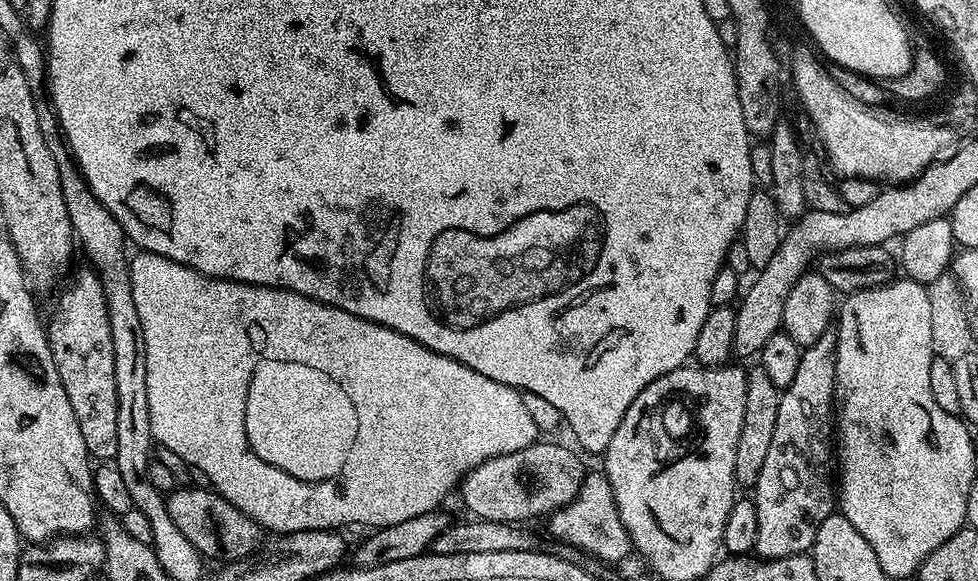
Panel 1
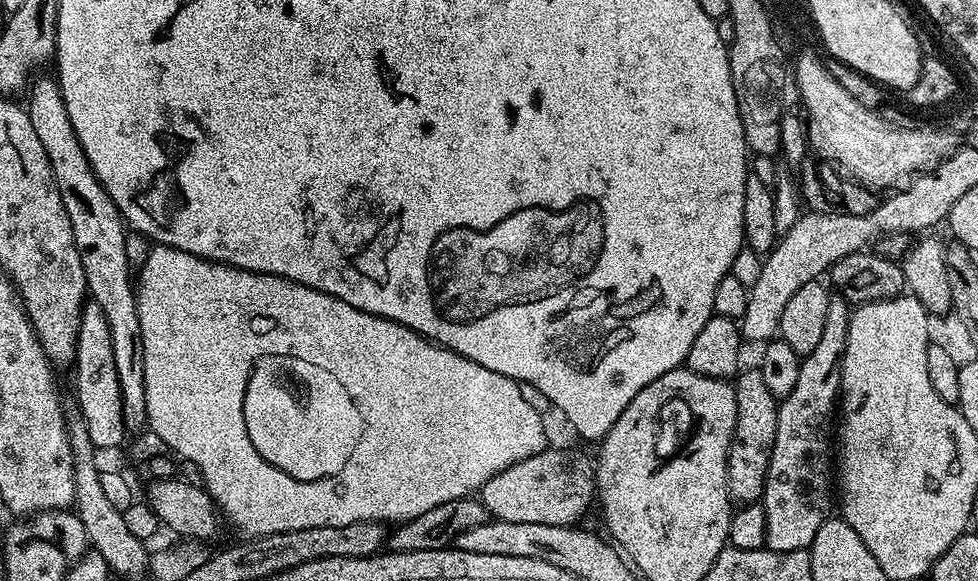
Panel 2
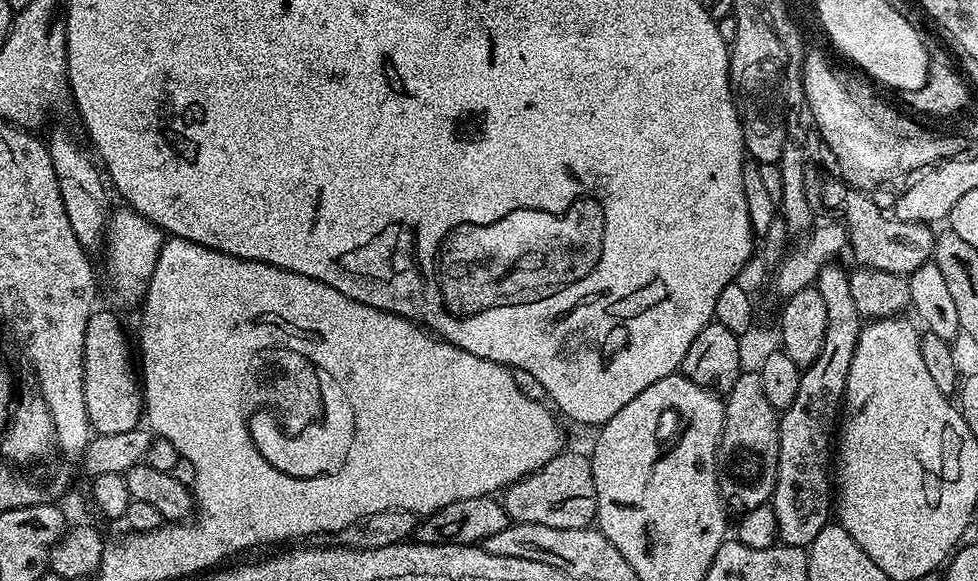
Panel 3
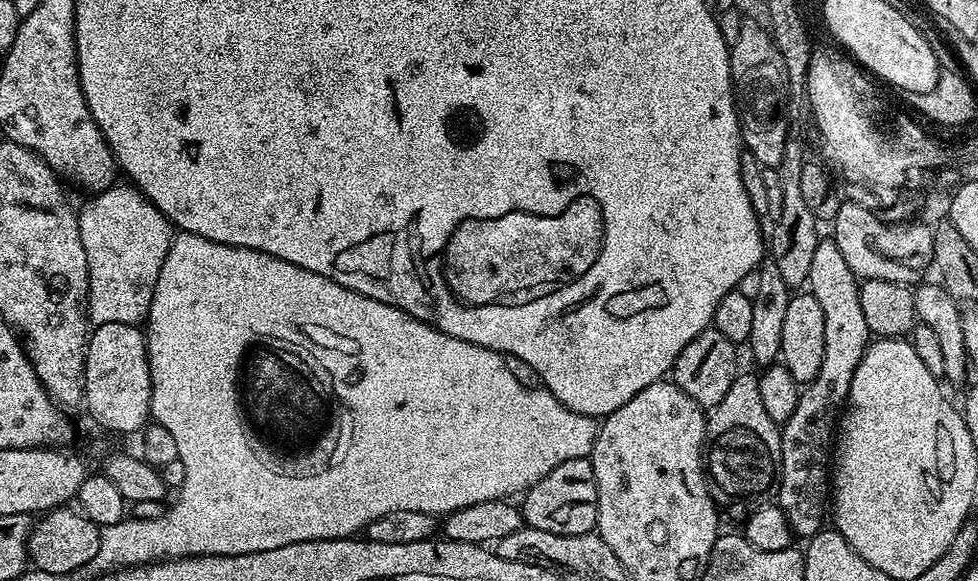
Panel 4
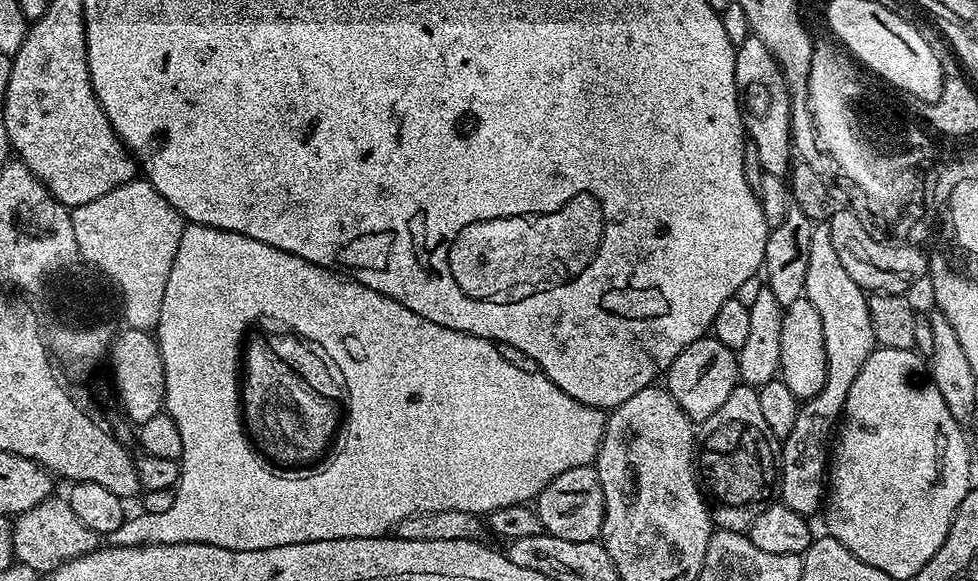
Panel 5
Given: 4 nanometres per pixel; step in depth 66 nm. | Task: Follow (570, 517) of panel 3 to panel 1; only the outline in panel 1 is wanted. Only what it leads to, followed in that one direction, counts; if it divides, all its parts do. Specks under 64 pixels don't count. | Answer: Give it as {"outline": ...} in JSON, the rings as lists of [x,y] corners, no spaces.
{"outline":[[[537,442],[535,444],[531,444],[530,446],[526,446],[522,450],[514,450],[514,454],[502,454],[501,456],[490,458],[486,462],[482,462],[474,470],[470,470],[469,472],[467,472],[467,474],[464,475],[464,479],[461,480],[458,485],[458,496],[461,496],[461,498],[464,499],[465,506],[468,507],[470,511],[472,511],[469,513],[471,513],[471,515],[475,517],[475,519],[493,520],[494,522],[502,522],[503,524],[511,524],[513,526],[516,526],[521,522],[528,522],[524,520],[536,520],[539,518],[539,516],[541,516],[541,518],[547,518],[551,516],[552,513],[557,512],[558,509],[562,506],[566,506],[578,494],[578,490],[582,486],[585,475],[586,467],[584,468],[583,462],[580,461],[579,458],[576,457],[575,454],[567,448],[566,445],[543,444],[543,442]]]}

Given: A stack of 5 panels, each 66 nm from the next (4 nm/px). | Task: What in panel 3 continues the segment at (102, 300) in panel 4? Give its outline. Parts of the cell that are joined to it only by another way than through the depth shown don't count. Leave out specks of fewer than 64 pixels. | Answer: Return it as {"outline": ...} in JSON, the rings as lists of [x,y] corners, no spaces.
{"outline":[[[124,206],[122,210],[111,213],[106,229],[106,254],[108,256],[108,274],[113,292],[126,302],[141,301],[148,289],[158,254],[165,241],[165,235],[156,224],[150,223],[144,216]]]}

